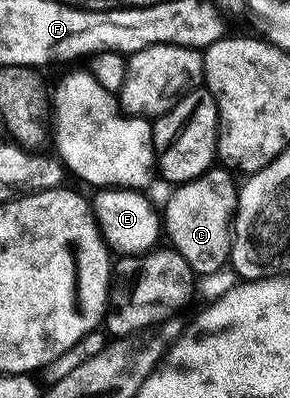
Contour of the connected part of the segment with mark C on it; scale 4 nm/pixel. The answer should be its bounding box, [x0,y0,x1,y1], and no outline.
[161,167,239,275]

